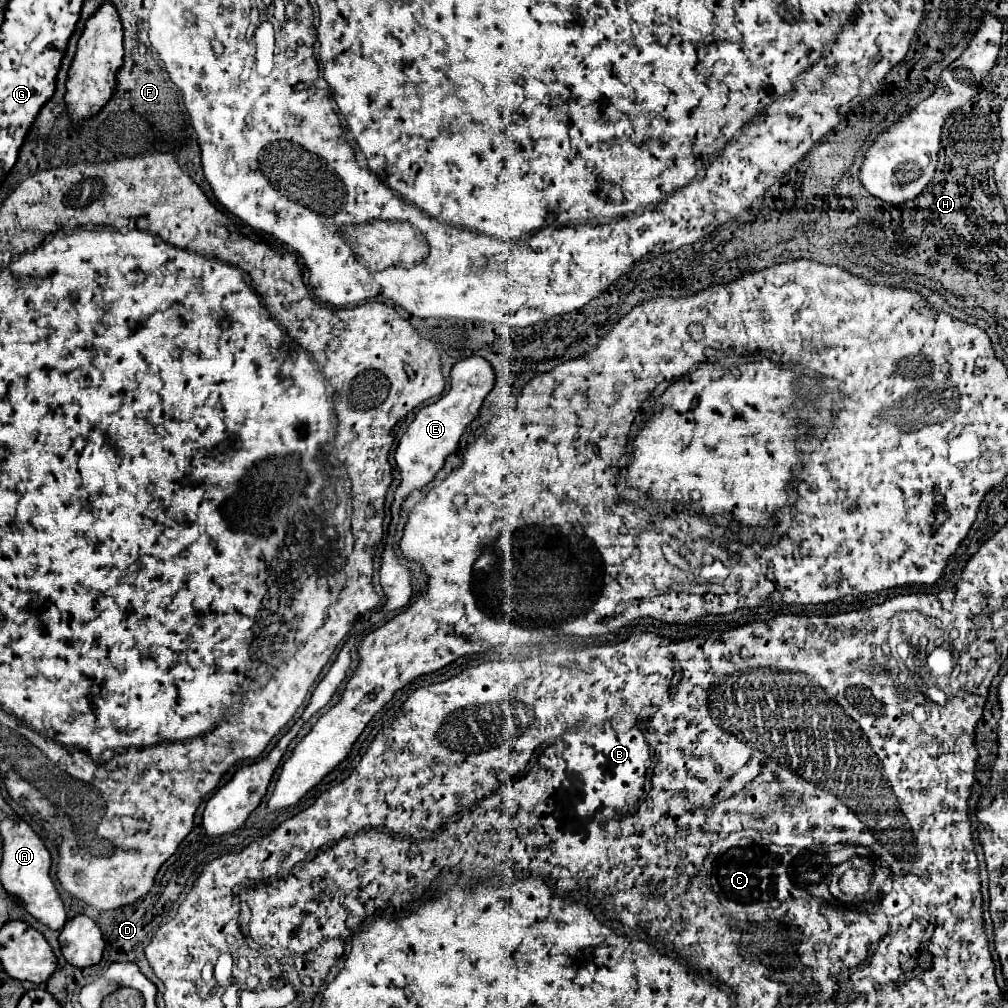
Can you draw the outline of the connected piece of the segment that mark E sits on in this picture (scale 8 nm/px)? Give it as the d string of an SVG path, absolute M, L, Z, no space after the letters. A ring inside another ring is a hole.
M467 357L453 365L451 389L447 391L447 395L443 395L439 401L423 407L417 413L415 421L401 437L401 443L395 451L395 459L401 467L401 485L395 493L395 501L391 507L391 511L397 511L393 517L399 515L401 503L409 497L409 493L419 487L425 487L435 477L435 473L443 467L445 457L457 449L465 427L479 415L481 403L491 389L493 389L493 369L483 357Z

